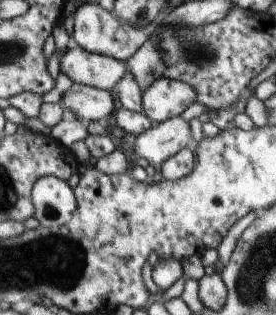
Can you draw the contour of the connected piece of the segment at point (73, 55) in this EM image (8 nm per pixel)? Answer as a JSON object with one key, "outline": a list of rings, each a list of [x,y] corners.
{"outline":[[[73,41],[67,48],[58,62],[58,70],[72,83],[109,91],[116,88],[117,82],[126,73],[126,61],[112,59],[108,55],[88,53]]]}

